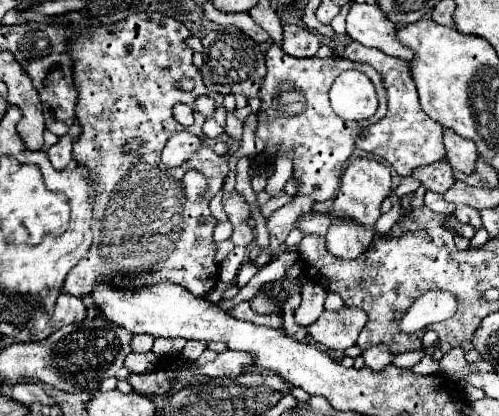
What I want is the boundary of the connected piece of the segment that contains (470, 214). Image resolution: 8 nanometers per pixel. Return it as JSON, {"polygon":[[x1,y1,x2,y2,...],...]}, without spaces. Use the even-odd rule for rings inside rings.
{"polygon":[[459,204,455,208,455,218,461,222,461,224,471,224,475,230,481,228,481,216,479,216,479,210,471,208,471,206,465,206,465,204]]}

